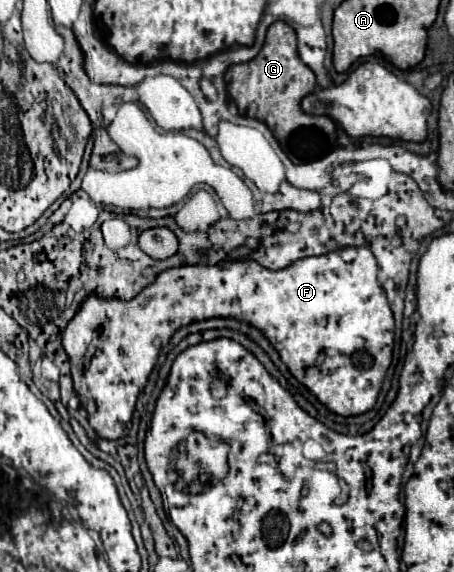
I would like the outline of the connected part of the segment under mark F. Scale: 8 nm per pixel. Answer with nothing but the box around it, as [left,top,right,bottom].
[62,247,394,441]

